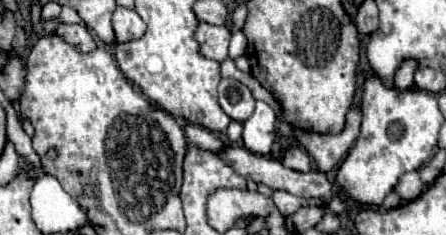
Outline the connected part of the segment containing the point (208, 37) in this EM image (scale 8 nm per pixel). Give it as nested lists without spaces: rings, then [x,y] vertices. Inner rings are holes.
[[[200,23],[198,31],[196,31],[196,39],[200,43],[202,55],[222,63],[228,57],[230,35],[232,35],[230,27],[216,27],[210,23]]]

